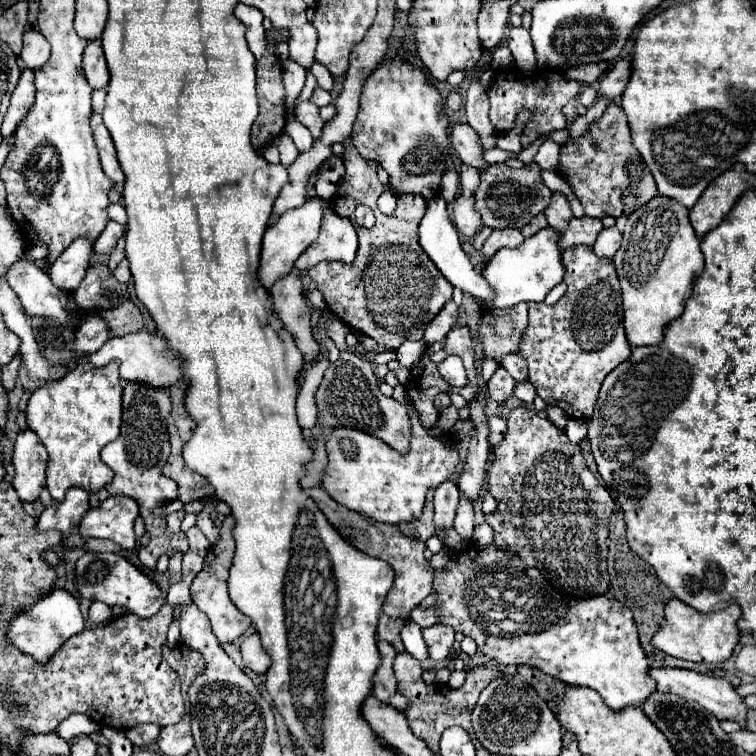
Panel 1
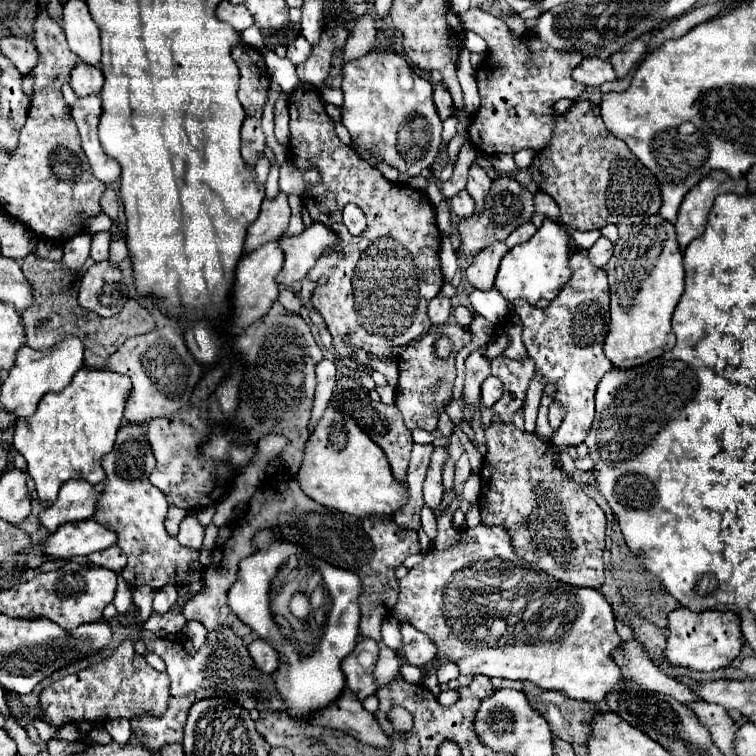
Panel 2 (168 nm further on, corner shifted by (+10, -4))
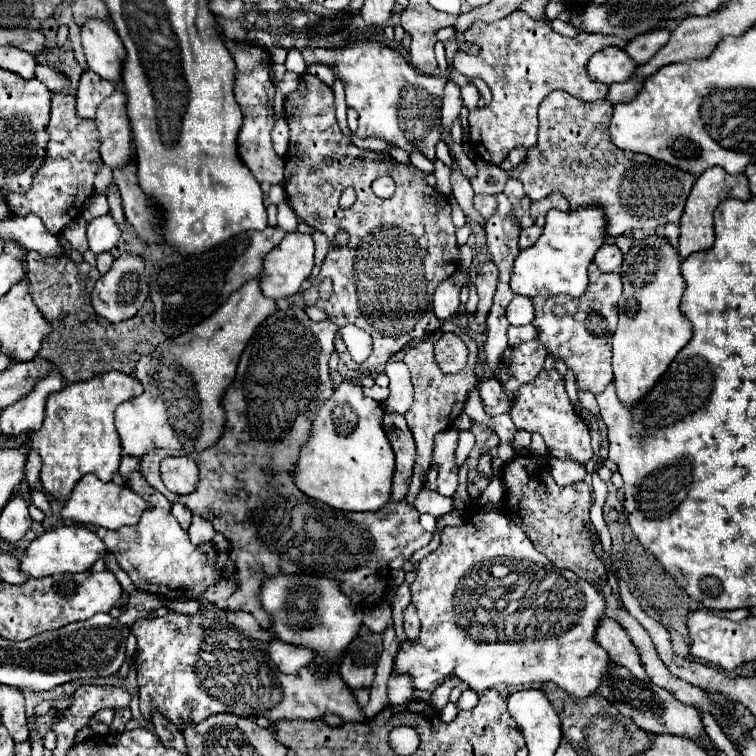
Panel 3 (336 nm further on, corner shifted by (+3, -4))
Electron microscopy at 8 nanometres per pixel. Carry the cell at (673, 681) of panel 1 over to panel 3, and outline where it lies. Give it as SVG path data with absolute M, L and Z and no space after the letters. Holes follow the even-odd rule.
M603 618L597 628L595 640L607 650L609 658L615 664L629 668L629 672L633 672L633 676L637 676L639 680L649 680L649 676L641 664L641 654L639 654L637 646L631 644L629 634L621 628L621 624L617 624L611 618Z

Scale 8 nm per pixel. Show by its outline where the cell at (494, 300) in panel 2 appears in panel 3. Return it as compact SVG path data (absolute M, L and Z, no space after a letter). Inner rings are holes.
M515 296L509 302L509 308L505 308L505 318L513 326L529 324L533 320L533 314L535 314L535 310L531 304L531 298L525 298L525 296Z

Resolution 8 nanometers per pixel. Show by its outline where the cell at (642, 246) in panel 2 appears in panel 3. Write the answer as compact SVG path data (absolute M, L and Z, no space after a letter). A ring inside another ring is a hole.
M647 236L643 240L637 240L631 250L623 256L621 266L621 280L623 280L623 294L619 300L619 326L613 334L613 384L617 386L617 396L625 404L635 404L639 398L643 398L653 384L659 380L659 376L667 370L671 360L677 356L677 352L691 340L691 324L681 316L679 302L685 290L685 280L681 276L681 254L677 248L661 236L657 244L653 244L653 236Z

